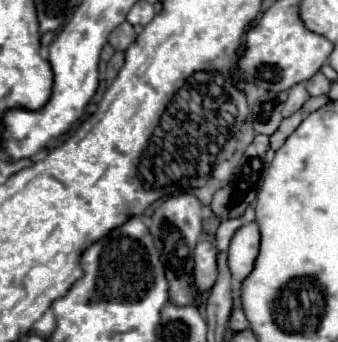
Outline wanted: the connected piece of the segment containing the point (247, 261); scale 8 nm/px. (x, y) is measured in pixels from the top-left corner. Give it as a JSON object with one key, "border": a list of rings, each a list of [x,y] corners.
{"border":[[[246,223],[234,233],[228,249],[228,267],[236,281],[244,281],[252,271],[254,259],[258,255],[258,245],[260,229],[256,223]]]}

